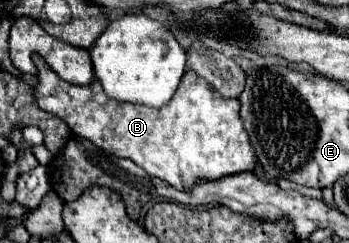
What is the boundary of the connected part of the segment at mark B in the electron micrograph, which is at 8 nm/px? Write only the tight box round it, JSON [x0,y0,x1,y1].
[34,55,256,191]

